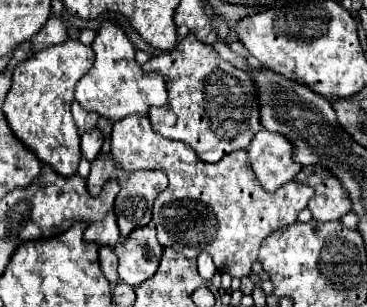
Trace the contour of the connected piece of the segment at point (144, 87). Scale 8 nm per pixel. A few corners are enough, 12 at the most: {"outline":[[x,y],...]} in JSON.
{"outline":[[102,23],[94,67],[76,85],[82,109],[110,121],[166,105],[122,27]]}

